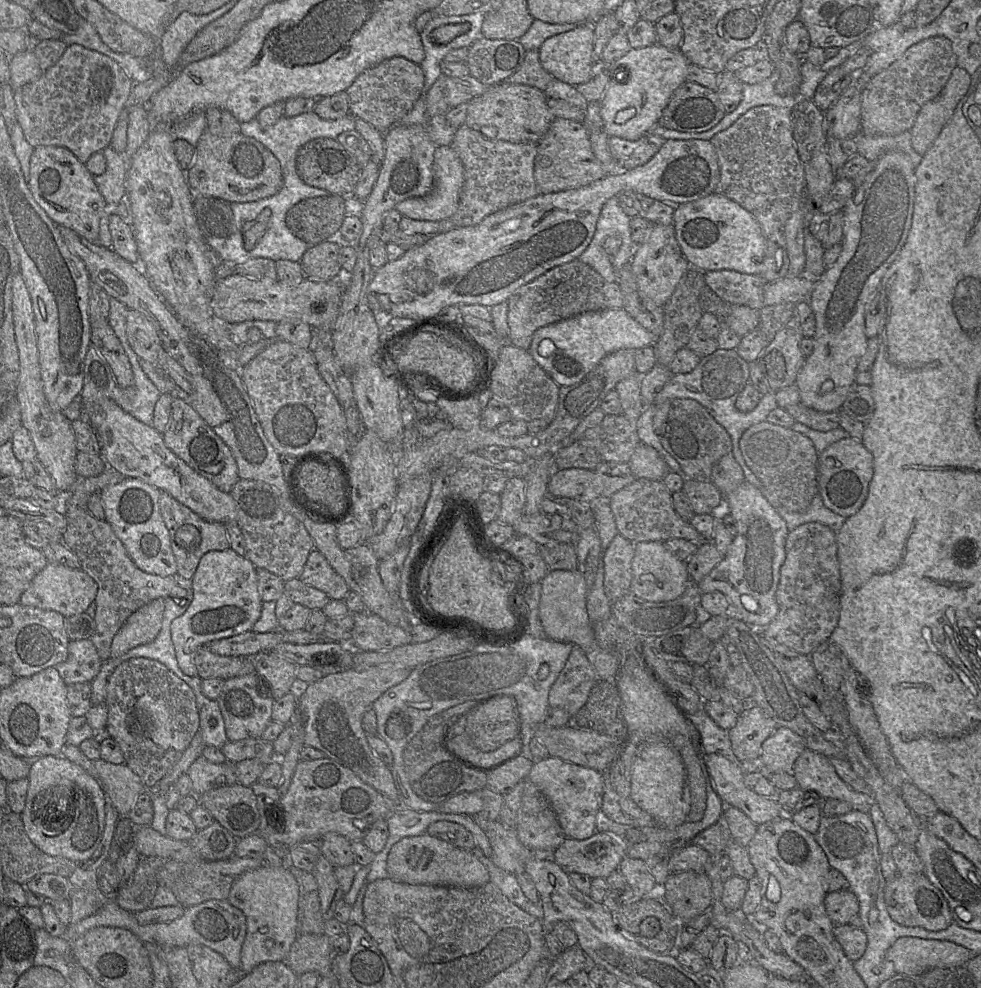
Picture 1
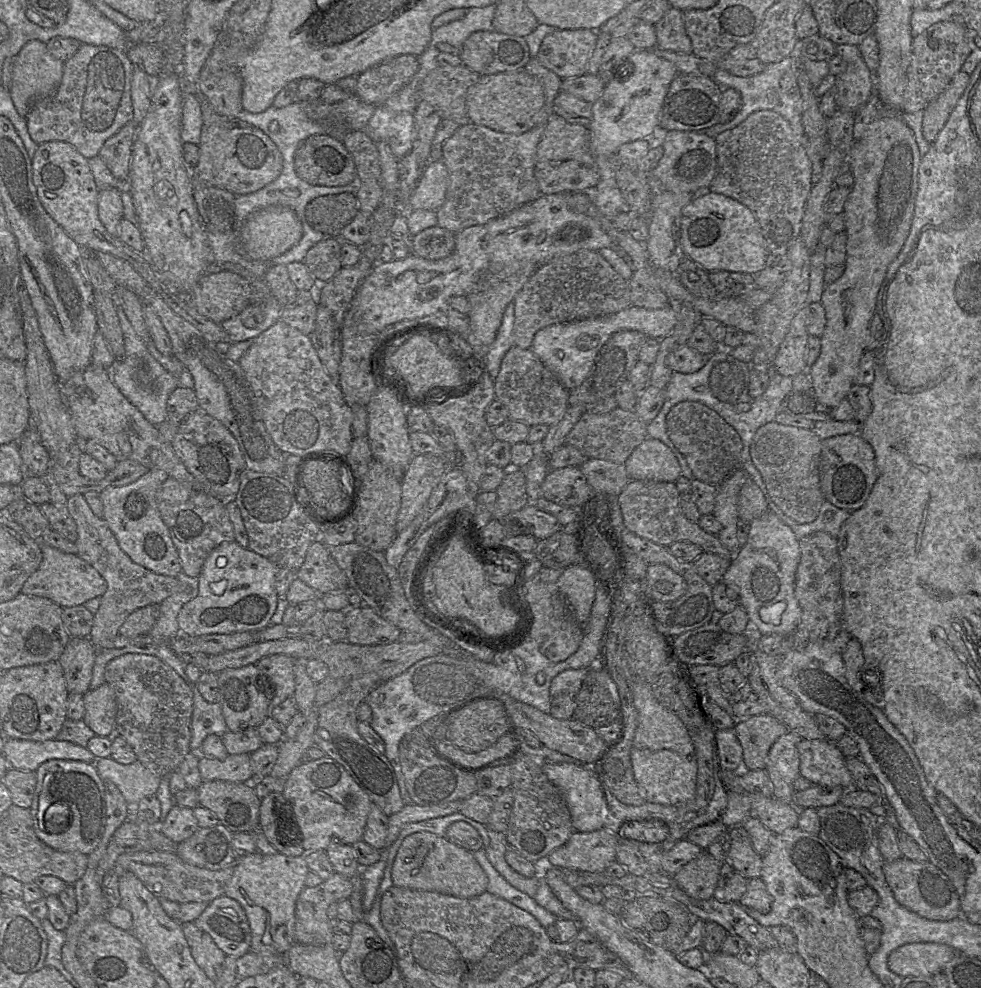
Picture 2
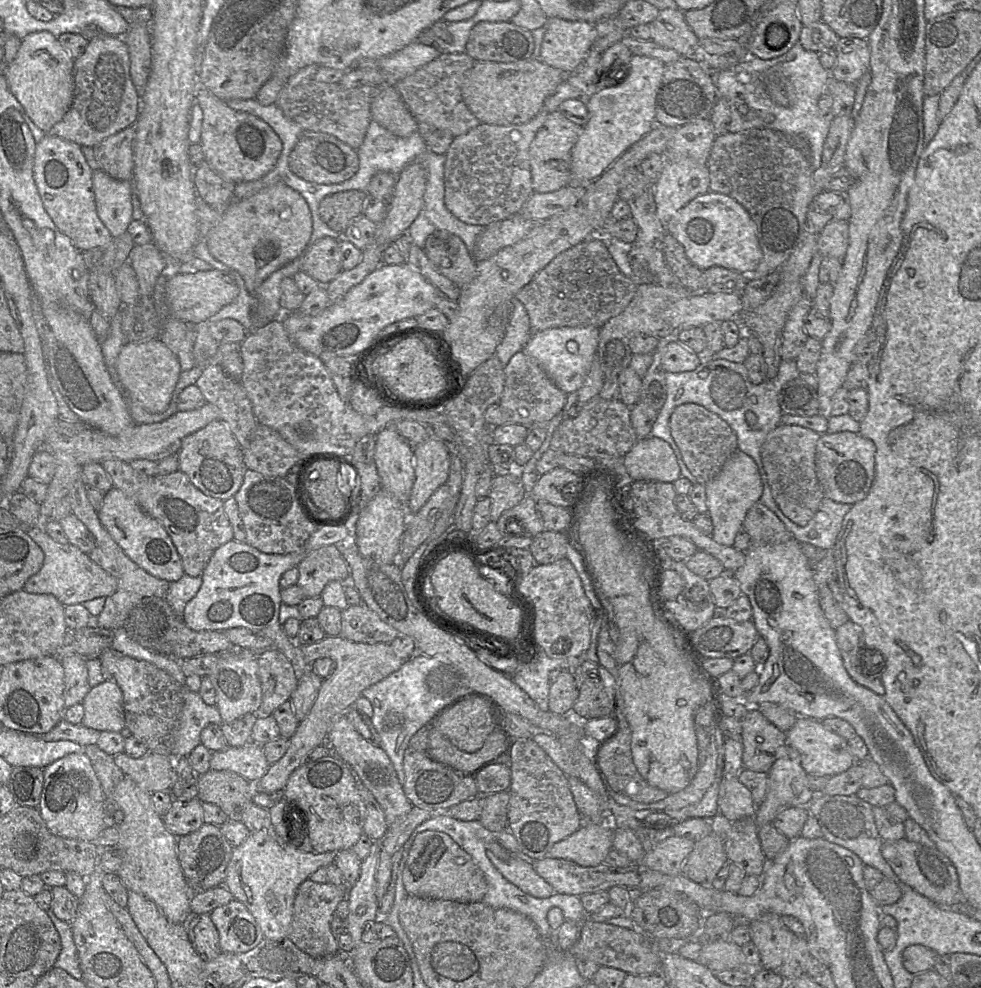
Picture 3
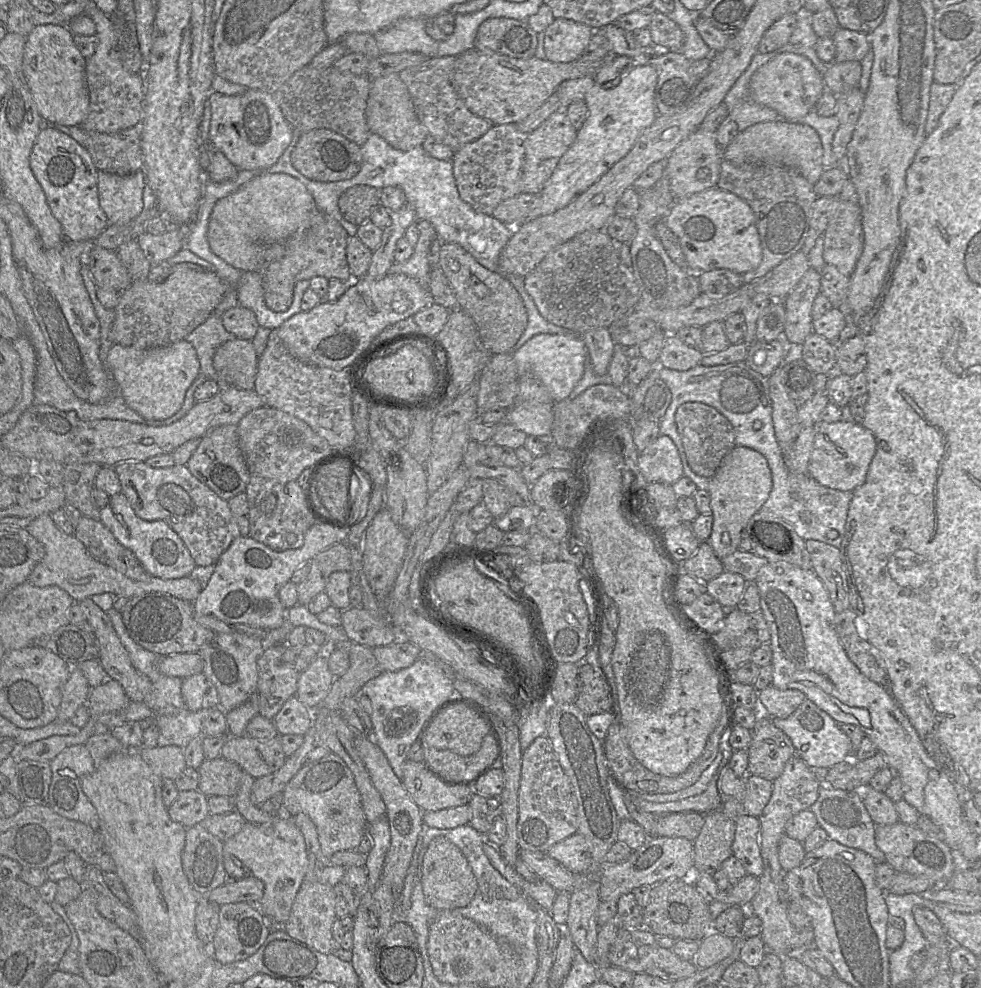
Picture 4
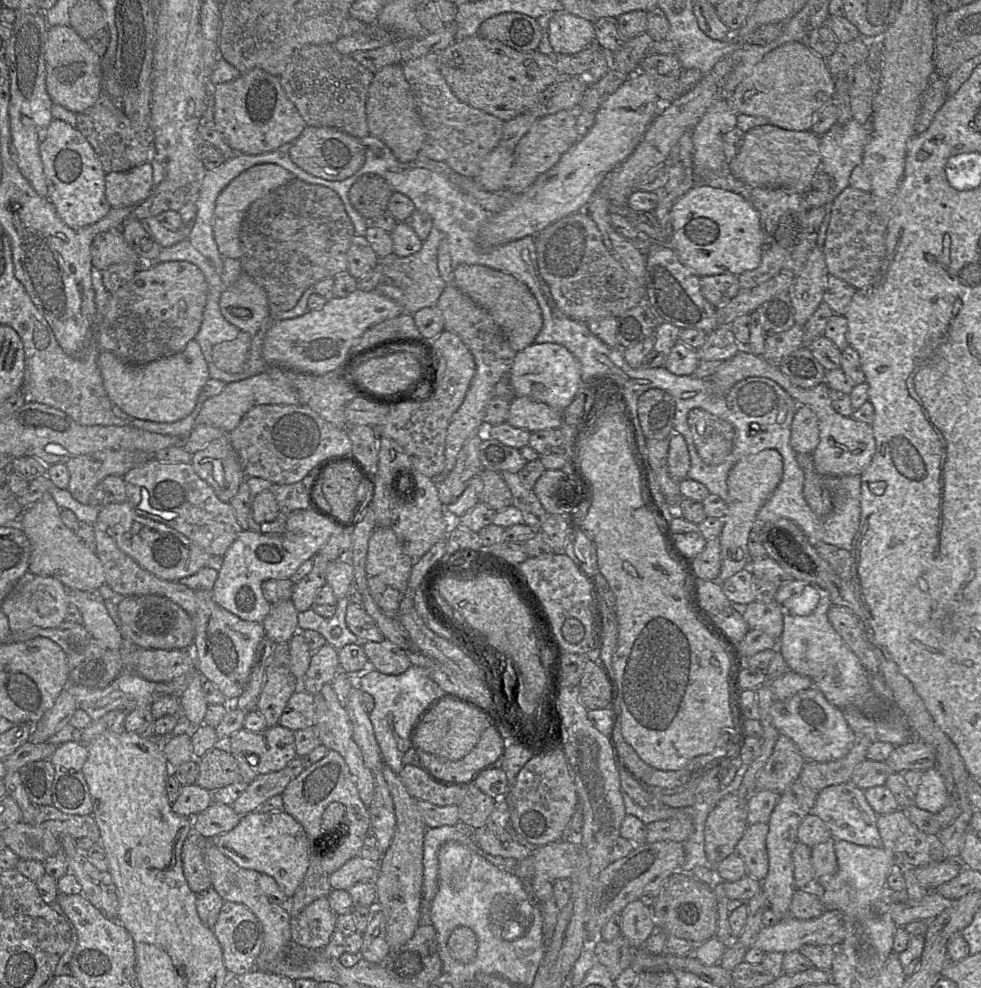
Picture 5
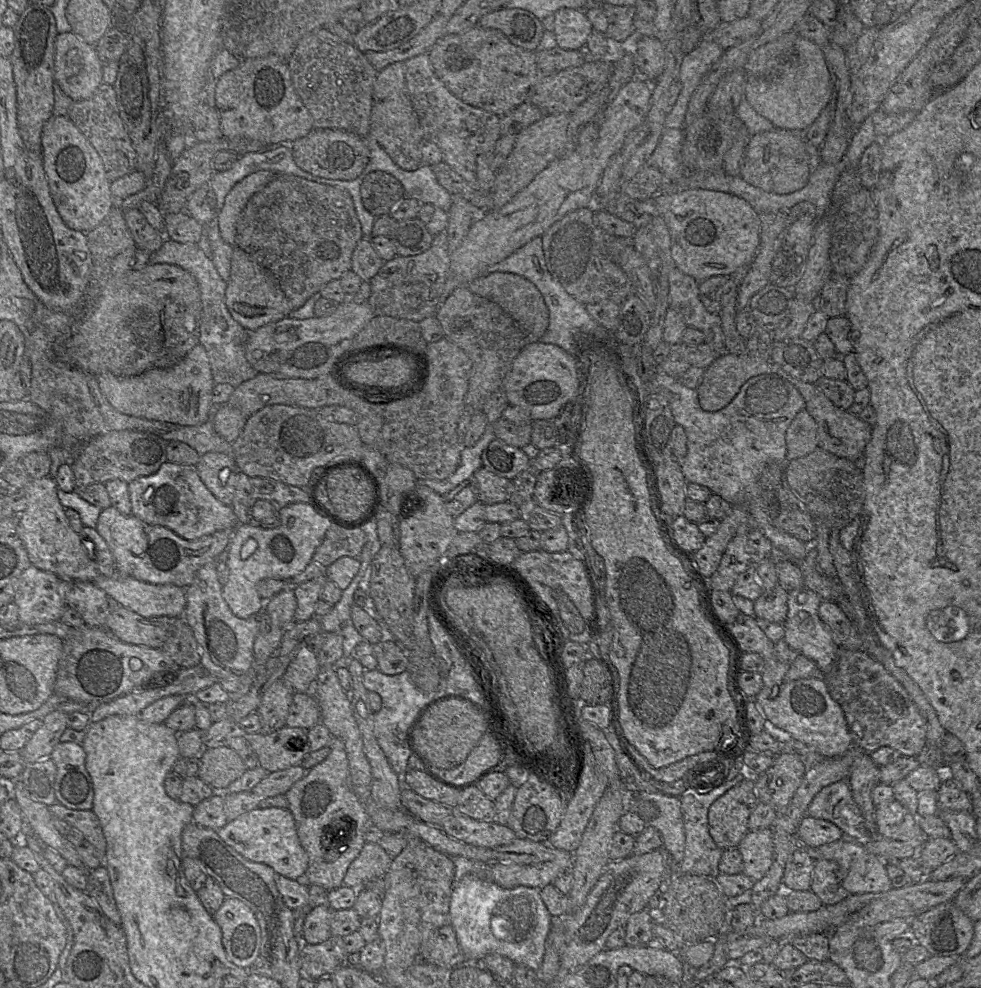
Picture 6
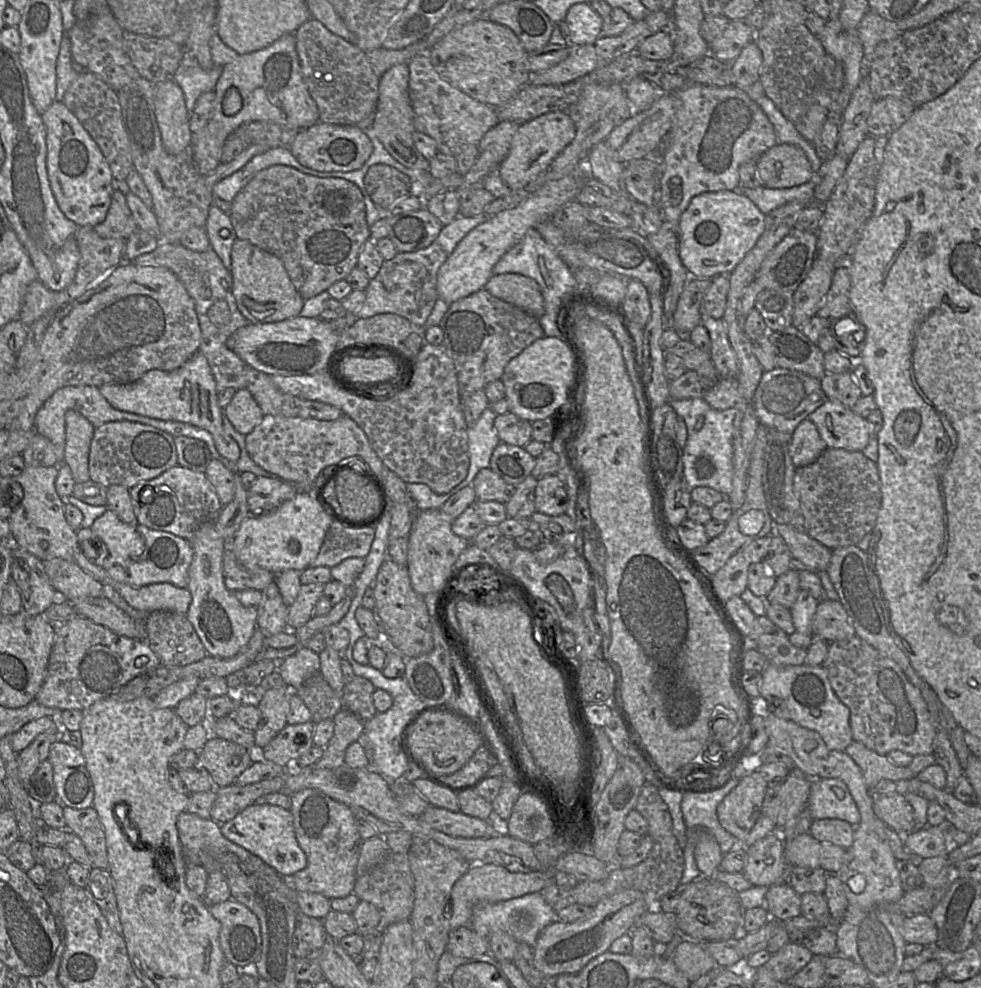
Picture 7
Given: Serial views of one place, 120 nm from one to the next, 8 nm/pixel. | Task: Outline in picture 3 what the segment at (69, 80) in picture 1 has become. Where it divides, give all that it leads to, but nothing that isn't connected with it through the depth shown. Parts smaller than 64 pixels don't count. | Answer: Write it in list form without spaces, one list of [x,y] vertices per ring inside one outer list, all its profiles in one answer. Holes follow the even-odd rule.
[[[100,33],[89,40],[85,52],[74,59],[74,96],[64,117],[47,132],[74,142],[94,147],[104,139],[135,126],[141,108],[141,96],[130,76],[130,57],[124,37]]]

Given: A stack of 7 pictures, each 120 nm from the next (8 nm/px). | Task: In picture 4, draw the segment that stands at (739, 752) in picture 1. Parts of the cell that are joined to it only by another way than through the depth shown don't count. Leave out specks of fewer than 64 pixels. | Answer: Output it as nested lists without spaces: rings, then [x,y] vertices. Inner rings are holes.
[[[771,717],[756,721],[750,731],[747,775],[773,782],[781,775],[788,760],[795,755],[795,748],[789,737],[773,724]]]

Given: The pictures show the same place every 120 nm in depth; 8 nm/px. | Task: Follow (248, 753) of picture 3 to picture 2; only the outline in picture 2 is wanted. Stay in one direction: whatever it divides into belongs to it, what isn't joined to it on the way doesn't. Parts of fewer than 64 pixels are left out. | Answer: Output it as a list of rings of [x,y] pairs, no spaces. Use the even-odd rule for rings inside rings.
[[[228,754],[225,759],[200,755],[199,772],[203,781],[253,782],[250,754]]]

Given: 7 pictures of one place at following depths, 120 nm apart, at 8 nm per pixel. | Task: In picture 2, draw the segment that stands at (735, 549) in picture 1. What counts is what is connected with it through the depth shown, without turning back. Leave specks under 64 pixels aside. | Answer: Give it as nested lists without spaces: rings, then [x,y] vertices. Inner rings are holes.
[[[768,511],[749,524],[747,542],[734,552],[730,565],[722,578],[722,582],[728,588],[734,588],[737,592],[738,603],[748,614],[747,630],[759,631],[761,635],[779,634],[782,636],[790,635],[795,630],[801,616],[801,608],[795,597],[795,579],[800,557],[799,539],[790,527],[778,519],[775,513]]]

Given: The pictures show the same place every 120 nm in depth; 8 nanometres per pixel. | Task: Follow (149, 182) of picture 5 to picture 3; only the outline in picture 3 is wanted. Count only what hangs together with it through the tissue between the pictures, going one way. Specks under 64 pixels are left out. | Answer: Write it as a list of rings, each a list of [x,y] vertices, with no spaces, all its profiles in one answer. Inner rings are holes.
[[[101,169],[93,171],[96,212],[112,237],[123,234],[132,221],[131,181],[116,180]]]

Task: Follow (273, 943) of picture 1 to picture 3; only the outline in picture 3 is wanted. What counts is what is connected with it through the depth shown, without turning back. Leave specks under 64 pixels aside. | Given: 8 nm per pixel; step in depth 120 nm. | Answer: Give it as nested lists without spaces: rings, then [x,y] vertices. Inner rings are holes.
[[[257,831],[250,834],[242,844],[233,848],[231,859],[225,871],[223,885],[232,893],[234,900],[241,902],[252,914],[261,928],[264,939],[280,940],[287,938],[290,931],[296,890],[315,871],[333,864],[335,854],[334,852],[306,853],[291,843],[281,841],[274,834],[268,834],[267,831]]]

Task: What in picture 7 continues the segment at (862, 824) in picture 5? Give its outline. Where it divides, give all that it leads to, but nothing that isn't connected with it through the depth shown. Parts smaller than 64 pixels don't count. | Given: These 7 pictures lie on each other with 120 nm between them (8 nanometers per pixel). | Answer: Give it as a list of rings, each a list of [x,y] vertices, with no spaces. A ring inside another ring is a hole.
[[[838,778],[812,779],[808,809],[812,820],[841,819],[855,827],[861,822],[861,814],[848,786]]]

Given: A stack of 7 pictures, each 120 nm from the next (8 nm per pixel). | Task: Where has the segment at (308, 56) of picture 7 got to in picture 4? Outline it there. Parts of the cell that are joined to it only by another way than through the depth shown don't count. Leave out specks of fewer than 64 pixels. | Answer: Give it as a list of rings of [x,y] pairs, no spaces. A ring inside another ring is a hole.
[[[307,65],[296,71],[273,95],[293,129],[300,133],[329,129],[361,147],[370,134],[365,116],[370,88],[371,79],[366,75],[342,72],[333,65],[324,69]]]

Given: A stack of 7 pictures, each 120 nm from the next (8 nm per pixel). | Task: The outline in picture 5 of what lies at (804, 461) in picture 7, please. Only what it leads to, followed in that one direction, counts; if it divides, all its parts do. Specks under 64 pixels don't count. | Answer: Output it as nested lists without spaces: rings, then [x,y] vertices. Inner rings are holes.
[[[799,405],[791,423],[790,446],[796,454],[812,454],[819,444],[816,414],[806,405]]]

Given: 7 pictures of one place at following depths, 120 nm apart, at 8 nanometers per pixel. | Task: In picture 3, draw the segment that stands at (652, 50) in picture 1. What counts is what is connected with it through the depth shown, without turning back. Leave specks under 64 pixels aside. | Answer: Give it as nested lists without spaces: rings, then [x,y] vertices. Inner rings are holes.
[[[632,55],[628,76],[616,86],[591,92],[586,98],[588,120],[571,154],[570,185],[585,186],[598,179],[630,146],[655,125],[655,102],[665,64],[646,56]]]

